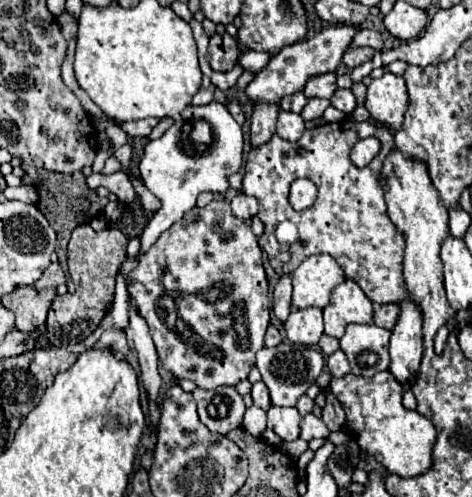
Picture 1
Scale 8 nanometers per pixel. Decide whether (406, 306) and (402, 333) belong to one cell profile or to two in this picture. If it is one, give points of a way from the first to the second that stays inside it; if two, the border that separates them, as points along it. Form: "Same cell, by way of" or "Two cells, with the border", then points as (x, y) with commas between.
Same cell, by way of (408, 320)

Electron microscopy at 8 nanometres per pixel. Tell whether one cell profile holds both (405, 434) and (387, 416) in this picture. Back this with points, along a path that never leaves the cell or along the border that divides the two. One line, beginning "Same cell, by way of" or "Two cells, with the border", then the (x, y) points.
Same cell, by way of (396, 423)

